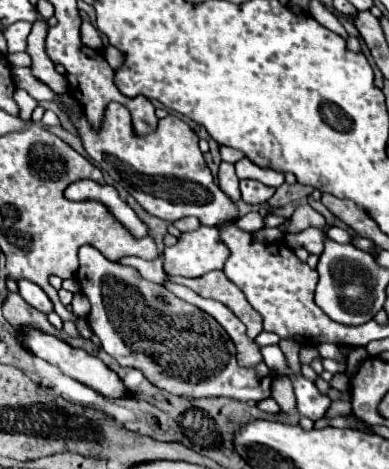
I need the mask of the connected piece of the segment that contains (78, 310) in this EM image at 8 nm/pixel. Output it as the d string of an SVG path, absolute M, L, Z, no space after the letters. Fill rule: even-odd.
M74 294L74 300L72 300L72 312L80 318L86 318L88 312L90 312L90 304L86 302L86 296L84 294Z

